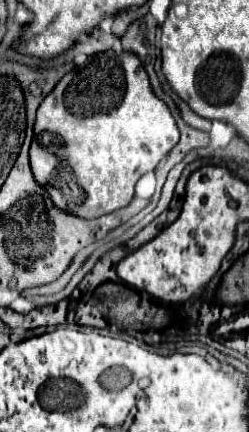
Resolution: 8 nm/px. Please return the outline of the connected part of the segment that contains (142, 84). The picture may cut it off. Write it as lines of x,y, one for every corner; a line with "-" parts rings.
104,51
90,57
86,65
66,73
40,103
30,147
30,167
58,207
82,219
94,219
126,207
134,197
136,181
144,173
156,169
158,161
168,155
178,139
178,125
168,105
154,95
138,55
132,51
122,51
118,55

